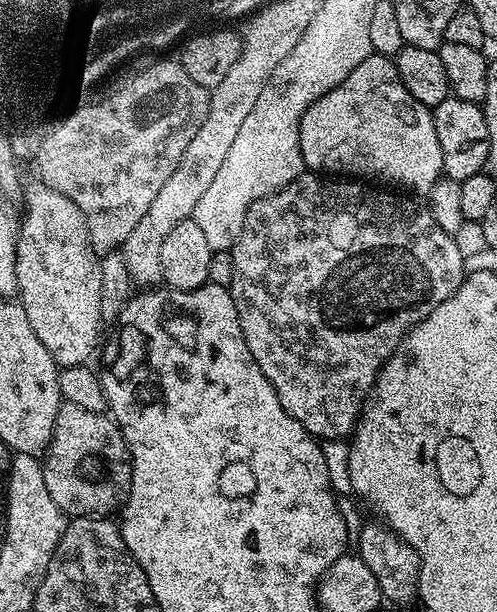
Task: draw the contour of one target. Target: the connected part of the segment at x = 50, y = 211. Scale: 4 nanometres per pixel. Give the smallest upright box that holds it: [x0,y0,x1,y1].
[16,180,102,367]

